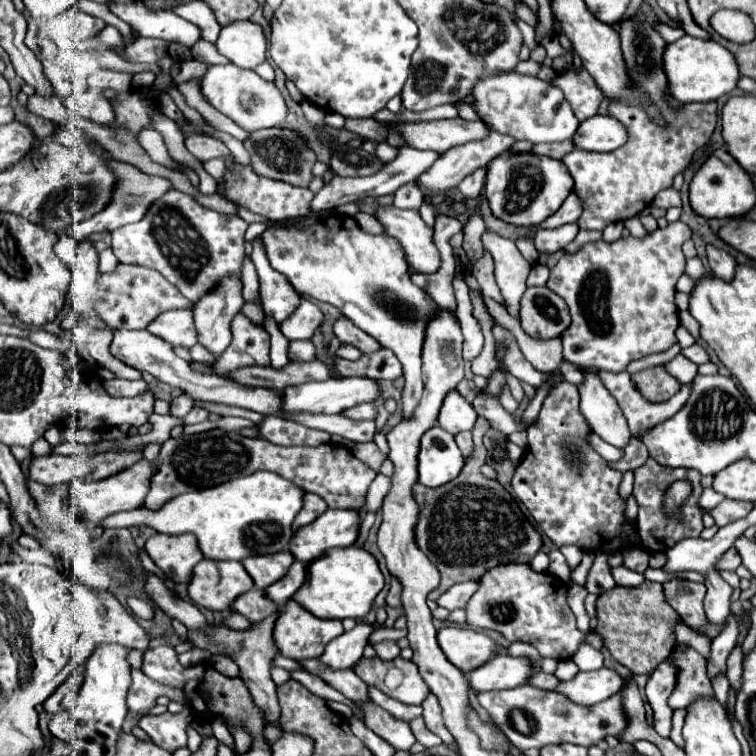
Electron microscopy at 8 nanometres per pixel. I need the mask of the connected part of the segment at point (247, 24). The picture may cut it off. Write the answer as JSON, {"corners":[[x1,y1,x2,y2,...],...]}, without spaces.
{"corners":[[241,20,221,30,217,50,233,64,247,70,255,70,261,62,265,62,267,38,259,24,251,20]]}

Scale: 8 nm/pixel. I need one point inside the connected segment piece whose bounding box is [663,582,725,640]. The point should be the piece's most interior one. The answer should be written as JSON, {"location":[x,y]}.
{"location":[686,599]}

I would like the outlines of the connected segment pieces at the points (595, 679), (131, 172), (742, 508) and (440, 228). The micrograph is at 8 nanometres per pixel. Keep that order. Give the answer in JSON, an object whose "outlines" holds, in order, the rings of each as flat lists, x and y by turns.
{"outlines":[[[599,668,593,672,579,672,575,678,557,684,555,692,565,694,567,700,573,700,575,704,593,706,617,694,619,688,621,688,621,676,615,670]],[[111,162,111,168,113,168,115,178,117,178,115,192,113,192,113,200,111,200,111,204,103,212,99,212,93,218,83,220,81,224,75,224,75,226,69,228,69,236,75,242,83,242,85,238,89,238,95,232,113,232,119,226,125,226,125,224,131,224,131,222,141,220,145,216,145,212,149,210,149,206,155,200,159,200,171,188,171,182,169,180,159,178,159,176,149,176,149,174,141,172,139,168,135,168,133,164,127,164,127,162]],[[723,500,717,508,713,508,709,514,713,516,717,526,731,524,733,520,739,520,751,512,751,502,737,502,737,500]],[[437,216,435,220,435,228,433,228,433,238,435,238,435,246,439,248,439,254,441,254,441,260,447,260,447,258,453,258,453,248,449,246,449,238,453,234,457,234,461,230,461,222,457,218,451,218,451,216]]]}

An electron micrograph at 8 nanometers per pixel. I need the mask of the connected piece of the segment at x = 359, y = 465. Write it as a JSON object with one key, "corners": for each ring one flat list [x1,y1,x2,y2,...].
{"corners":[[215,428,193,436,169,438,161,444,161,466,151,480,151,490,145,498,145,506,149,510,159,510,167,500,179,494,211,488,233,478,249,476,257,470,277,472,279,476,301,486,305,492,321,496,329,508,355,510,359,510,365,504,369,484,377,476,375,470,371,470,367,464,355,458,349,448,343,446,277,446,263,438,245,438,239,432]]}

